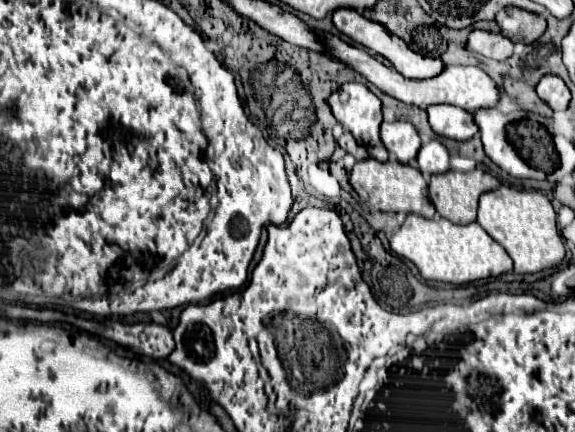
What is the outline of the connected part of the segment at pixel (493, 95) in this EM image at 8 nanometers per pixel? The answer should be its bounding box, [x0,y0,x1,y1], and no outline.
[325,33,503,113]

